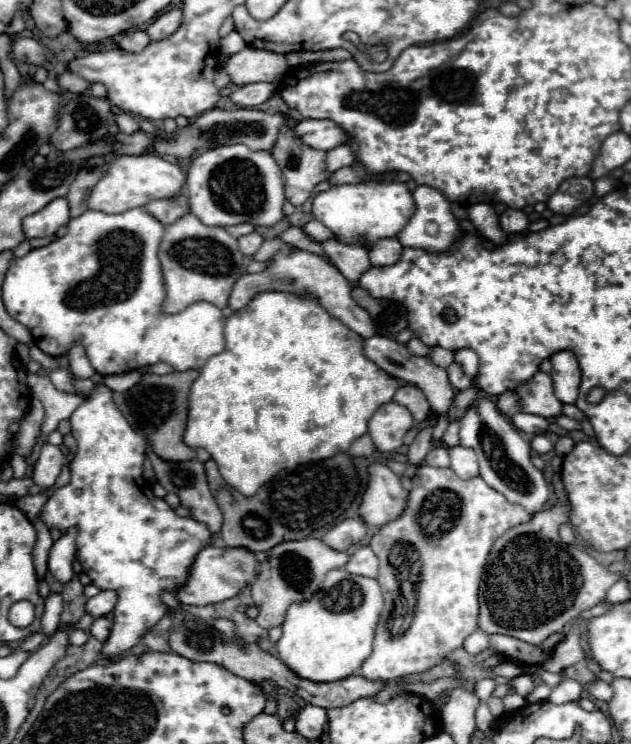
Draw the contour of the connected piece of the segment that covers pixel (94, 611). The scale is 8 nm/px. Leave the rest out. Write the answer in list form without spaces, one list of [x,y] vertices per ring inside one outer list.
[[[103,590],[97,596],[93,596],[93,598],[87,600],[85,610],[91,616],[99,618],[99,616],[107,616],[115,608],[115,604],[117,604],[117,592],[115,590]]]

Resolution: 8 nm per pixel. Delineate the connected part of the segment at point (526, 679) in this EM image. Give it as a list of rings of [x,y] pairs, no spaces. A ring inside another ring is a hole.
[[[519,674],[519,676],[515,676],[511,680],[511,684],[513,684],[515,692],[521,694],[521,696],[527,696],[535,688],[535,682],[533,682],[533,676],[531,674]]]

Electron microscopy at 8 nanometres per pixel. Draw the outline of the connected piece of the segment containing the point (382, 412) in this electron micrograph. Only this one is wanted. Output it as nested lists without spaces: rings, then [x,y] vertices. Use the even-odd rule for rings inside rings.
[[[395,402],[377,408],[369,420],[369,434],[379,452],[393,452],[403,444],[403,436],[415,426],[411,412]]]

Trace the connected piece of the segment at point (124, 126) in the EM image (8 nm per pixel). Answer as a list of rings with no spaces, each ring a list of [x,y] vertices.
[[[117,114],[117,116],[115,116],[115,122],[117,122],[117,126],[119,126],[119,130],[121,130],[123,134],[135,134],[135,132],[141,130],[141,128],[139,128],[139,122],[137,122],[135,116],[131,116],[131,114]]]

